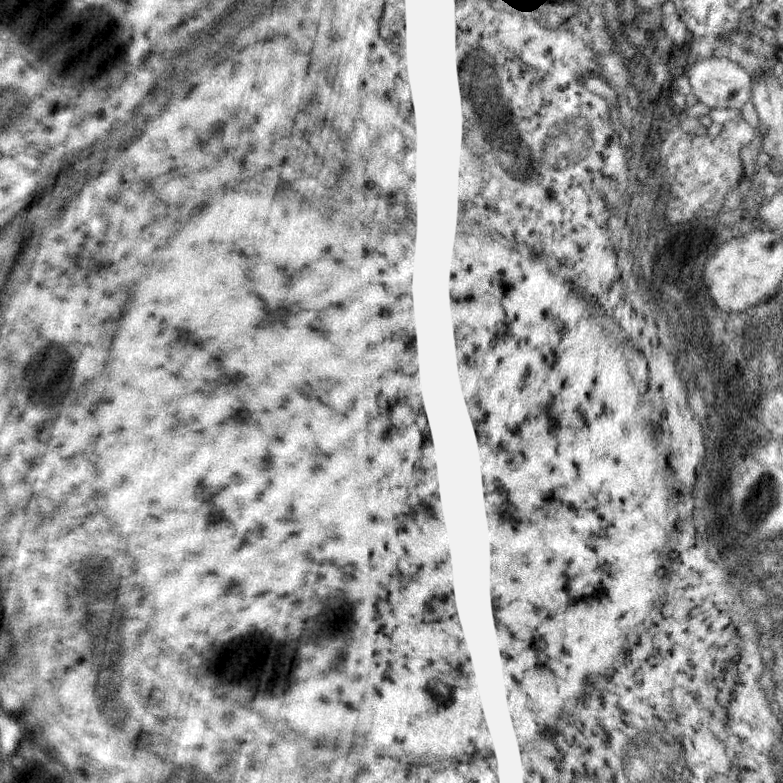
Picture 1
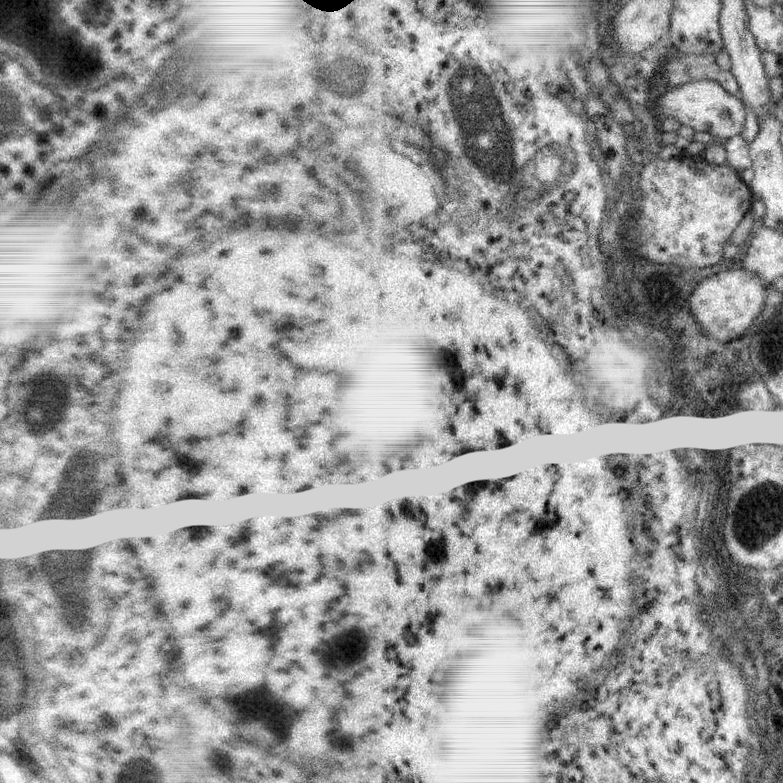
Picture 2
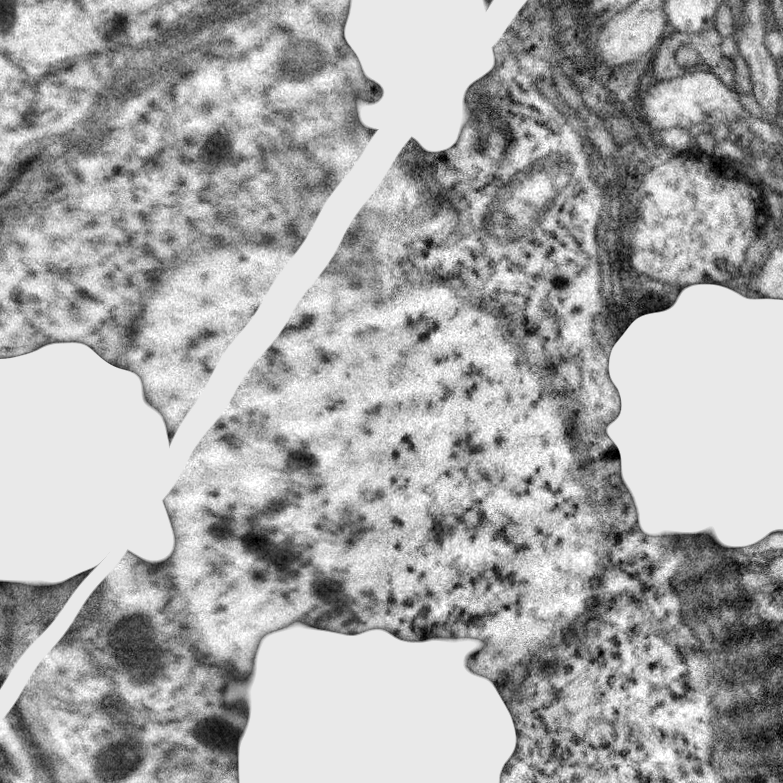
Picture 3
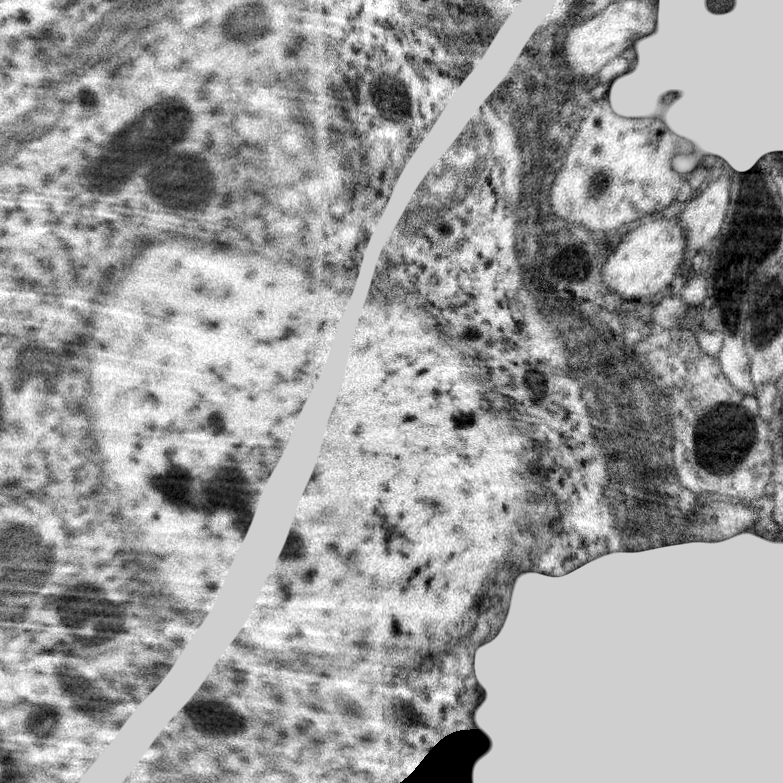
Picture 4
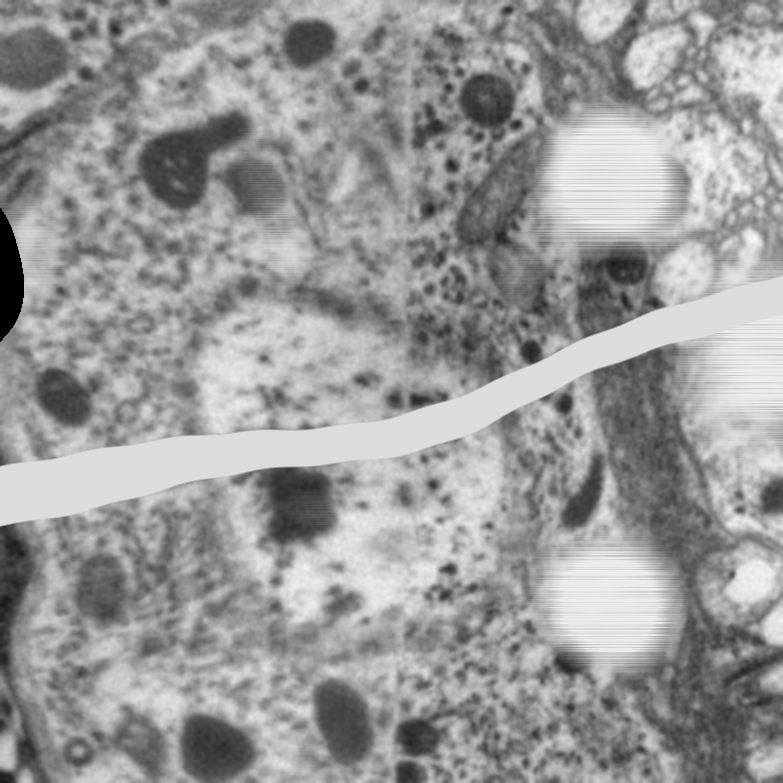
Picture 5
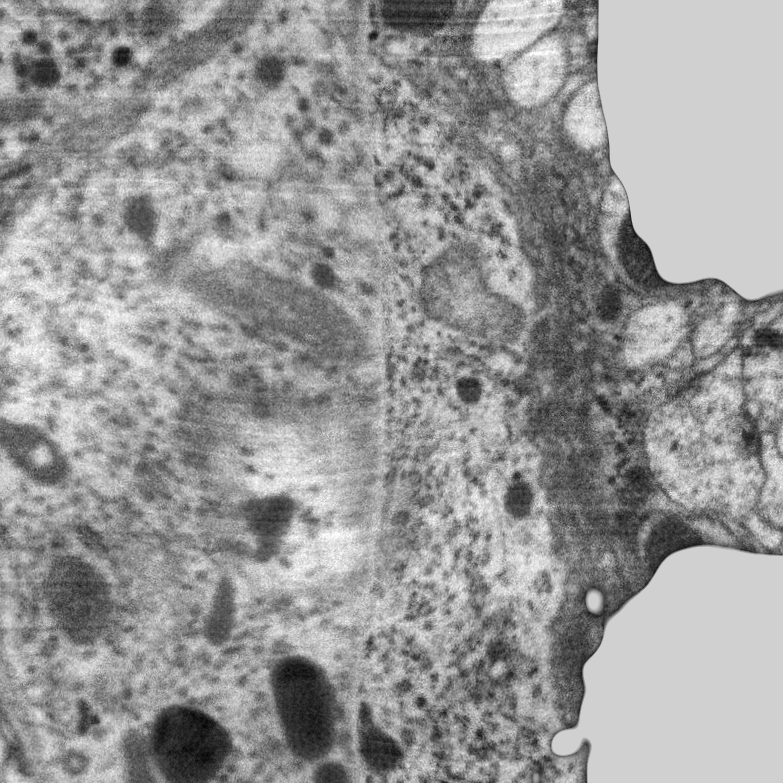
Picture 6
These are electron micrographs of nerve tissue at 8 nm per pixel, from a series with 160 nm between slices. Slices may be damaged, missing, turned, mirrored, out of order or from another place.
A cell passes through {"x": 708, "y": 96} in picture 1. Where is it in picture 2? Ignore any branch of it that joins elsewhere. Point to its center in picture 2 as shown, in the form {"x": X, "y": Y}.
{"x": 706, "y": 107}

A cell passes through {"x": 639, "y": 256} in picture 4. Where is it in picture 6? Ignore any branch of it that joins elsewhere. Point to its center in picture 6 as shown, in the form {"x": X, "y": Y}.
{"x": 652, "y": 335}

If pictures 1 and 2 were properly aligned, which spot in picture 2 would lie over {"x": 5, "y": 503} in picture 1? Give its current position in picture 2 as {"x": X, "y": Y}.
{"x": 18, "y": 505}

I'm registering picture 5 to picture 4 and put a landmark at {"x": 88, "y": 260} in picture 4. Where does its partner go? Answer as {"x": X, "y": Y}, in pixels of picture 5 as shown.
{"x": 171, "y": 266}

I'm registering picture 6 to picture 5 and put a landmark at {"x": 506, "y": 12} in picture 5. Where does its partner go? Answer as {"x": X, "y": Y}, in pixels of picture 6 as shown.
{"x": 451, "y": 59}

